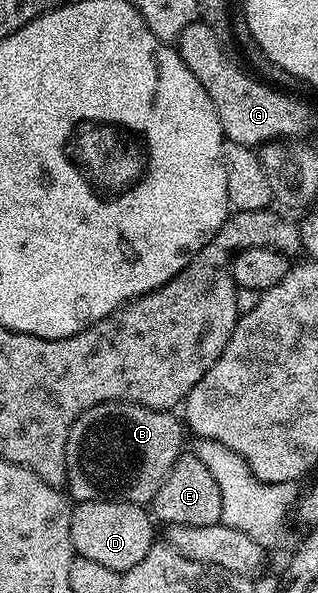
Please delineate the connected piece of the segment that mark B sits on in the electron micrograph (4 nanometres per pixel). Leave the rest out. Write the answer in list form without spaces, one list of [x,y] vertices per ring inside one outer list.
[[[111,402],[92,406],[72,426],[66,447],[66,487],[71,501],[127,500],[129,504],[149,505],[150,499],[164,482],[168,470],[183,455],[184,424],[170,410],[159,410],[137,402]]]

